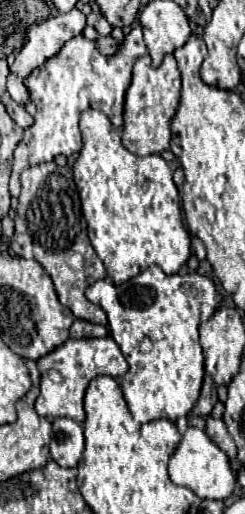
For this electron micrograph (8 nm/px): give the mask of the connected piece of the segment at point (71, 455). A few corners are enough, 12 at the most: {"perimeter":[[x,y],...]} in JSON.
{"perimeter":[[52,421],[52,459],[76,467],[84,451],[82,425]]}

